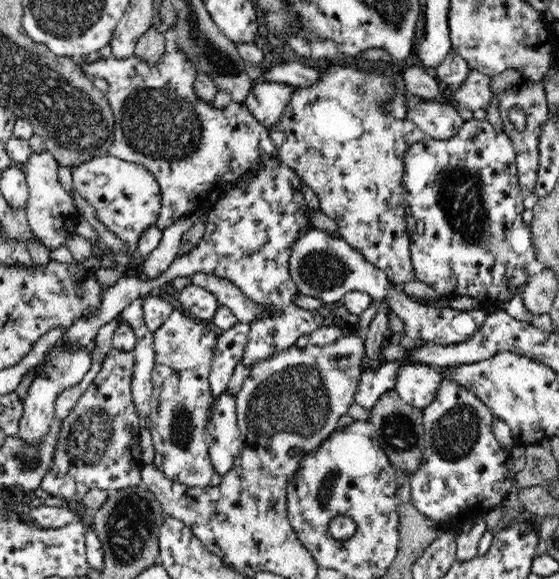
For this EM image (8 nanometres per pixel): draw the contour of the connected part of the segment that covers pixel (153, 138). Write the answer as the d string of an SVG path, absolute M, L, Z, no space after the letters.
M164 27L163 31L165 50L158 63L146 63L136 56L118 60L111 55L91 62L84 58L77 59L80 70L86 76L106 79L109 83L106 96L115 117L109 154L128 163L142 165L155 176L161 192L161 209L155 226L161 230L174 225L180 218L192 217L196 211L201 211L214 191L257 168L258 163L278 157L269 130L252 117L245 102L233 101L224 109L218 109L196 95L194 82L199 73L197 65L176 50L176 28Z

